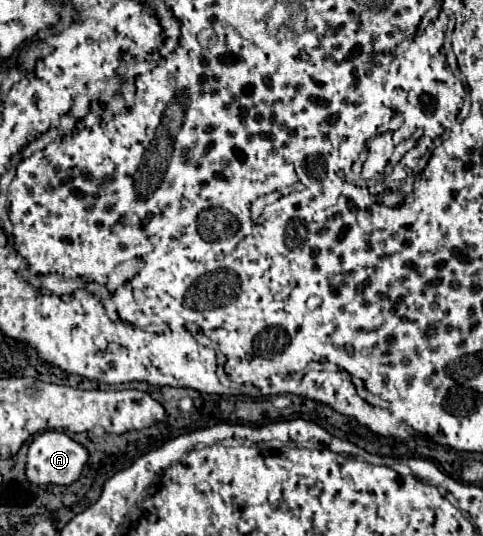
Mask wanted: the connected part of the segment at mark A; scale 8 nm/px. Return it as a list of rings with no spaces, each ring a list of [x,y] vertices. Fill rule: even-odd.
[[[44,431],[34,437],[34,441],[28,447],[28,463],[26,463],[26,475],[30,483],[36,485],[70,485],[80,477],[80,471],[88,459],[86,447],[80,443],[72,441],[66,433],[62,431]]]

